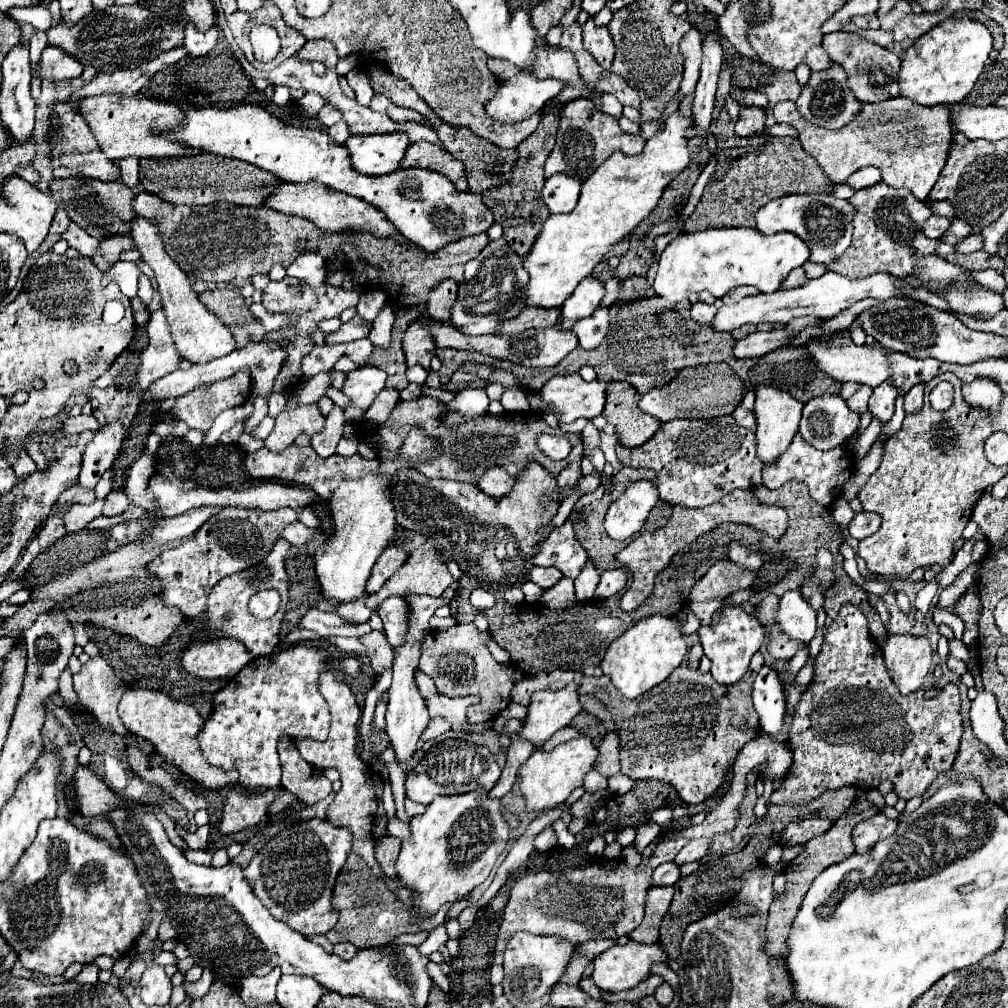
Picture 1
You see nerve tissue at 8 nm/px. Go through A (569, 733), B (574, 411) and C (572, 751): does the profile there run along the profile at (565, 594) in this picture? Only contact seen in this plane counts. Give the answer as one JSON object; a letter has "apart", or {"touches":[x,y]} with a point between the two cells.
{"A":"apart","B":"apart","C":"apart"}

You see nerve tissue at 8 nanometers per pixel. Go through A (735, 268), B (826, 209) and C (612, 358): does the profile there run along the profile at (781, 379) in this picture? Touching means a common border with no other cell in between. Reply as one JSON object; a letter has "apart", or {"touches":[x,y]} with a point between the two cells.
{"A":"apart","B":"apart","C":{"touches":[751,368]}}

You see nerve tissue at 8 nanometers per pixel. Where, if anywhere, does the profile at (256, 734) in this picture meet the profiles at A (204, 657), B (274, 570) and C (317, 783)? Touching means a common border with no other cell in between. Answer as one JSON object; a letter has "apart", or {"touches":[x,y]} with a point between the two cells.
{"A":{"touches":[240,670]},"B":{"touches":[266,655]},"C":{"touches":[279,756]}}

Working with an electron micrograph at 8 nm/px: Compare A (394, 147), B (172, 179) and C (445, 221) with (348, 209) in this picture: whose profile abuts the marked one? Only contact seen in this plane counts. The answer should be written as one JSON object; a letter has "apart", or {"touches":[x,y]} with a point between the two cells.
{"A":"apart","B":{"touches":[271,192]},"C":{"touches":[358,198]}}

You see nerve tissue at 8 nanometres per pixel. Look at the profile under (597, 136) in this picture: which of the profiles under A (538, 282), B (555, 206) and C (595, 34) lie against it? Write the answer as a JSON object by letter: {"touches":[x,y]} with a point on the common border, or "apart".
{"A":{"touches":[610,155]},"B":{"touches":[566,174]},"C":"apart"}

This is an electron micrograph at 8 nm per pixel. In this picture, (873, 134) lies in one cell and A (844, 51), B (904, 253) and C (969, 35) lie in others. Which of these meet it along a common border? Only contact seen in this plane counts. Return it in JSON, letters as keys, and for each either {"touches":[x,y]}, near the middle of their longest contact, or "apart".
{"A":{"touches":[881,101]},"B":{"touches":[906,188]},"C":{"touches":[922,104]}}

